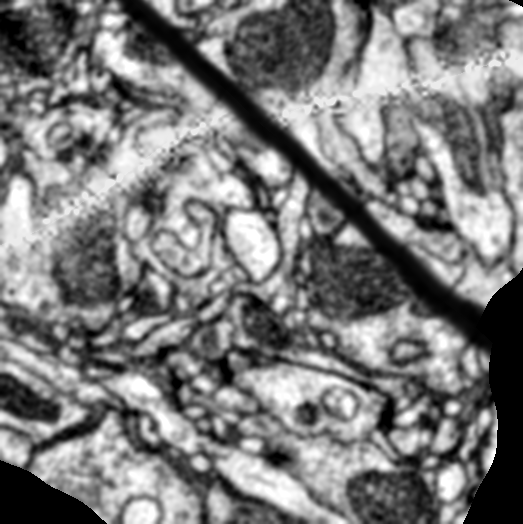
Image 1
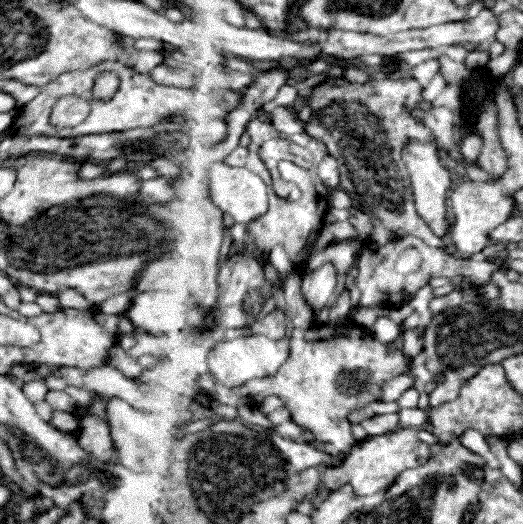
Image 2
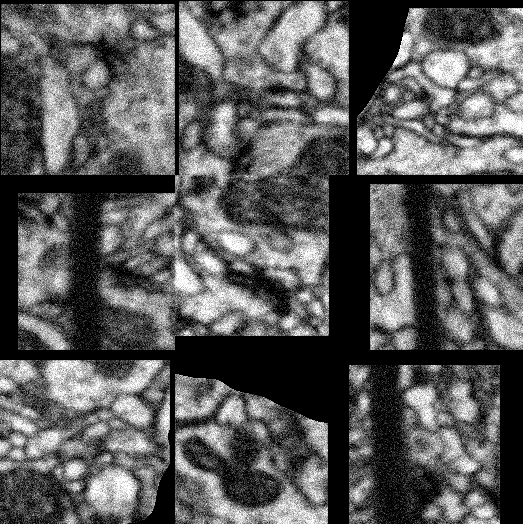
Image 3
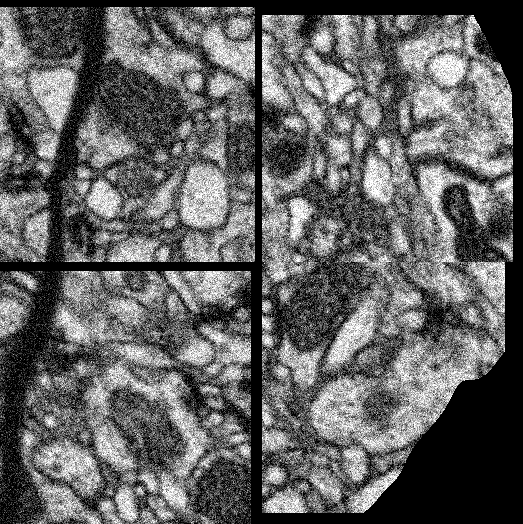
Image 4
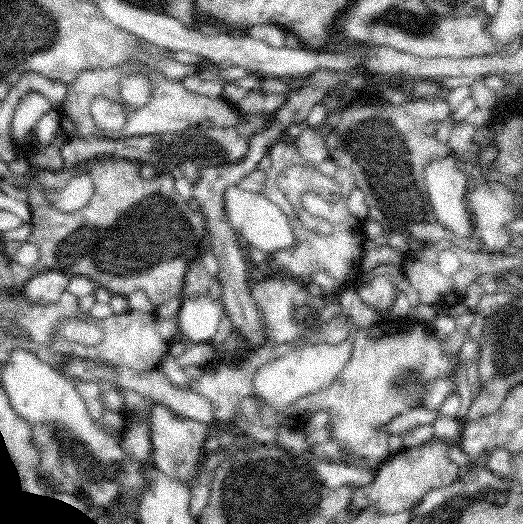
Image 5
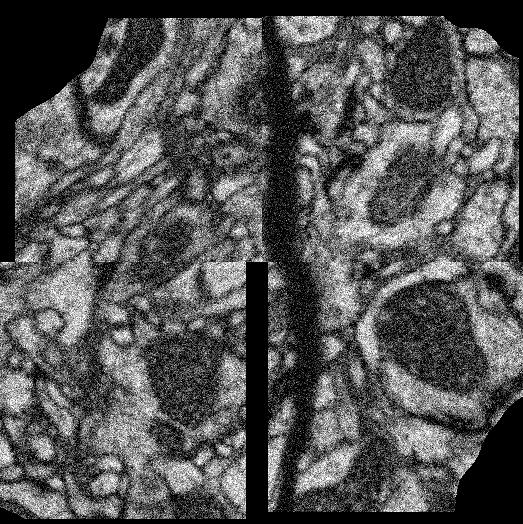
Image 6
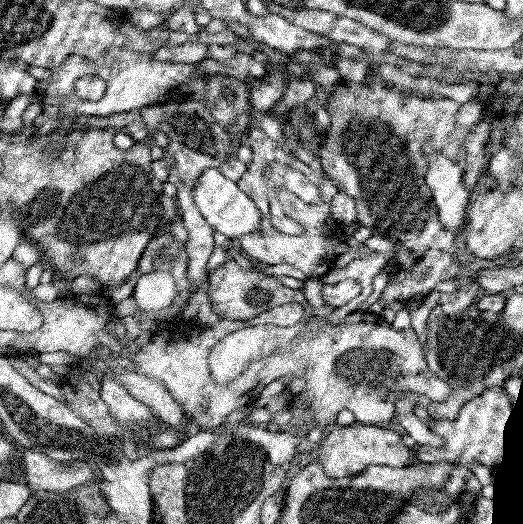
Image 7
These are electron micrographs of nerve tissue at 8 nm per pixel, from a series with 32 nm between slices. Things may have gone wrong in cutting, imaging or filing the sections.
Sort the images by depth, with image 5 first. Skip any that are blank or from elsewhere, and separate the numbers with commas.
5, 2, 1, 7, 6, 4, 3

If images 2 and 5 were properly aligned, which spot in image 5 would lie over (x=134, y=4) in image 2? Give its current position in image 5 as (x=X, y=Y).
(x=160, y=14)

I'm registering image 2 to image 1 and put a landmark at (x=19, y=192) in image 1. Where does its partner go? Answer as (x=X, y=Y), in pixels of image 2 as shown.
(x=429, y=202)

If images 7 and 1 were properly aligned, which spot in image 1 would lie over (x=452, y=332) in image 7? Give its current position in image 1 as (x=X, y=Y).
(x=45, y=56)

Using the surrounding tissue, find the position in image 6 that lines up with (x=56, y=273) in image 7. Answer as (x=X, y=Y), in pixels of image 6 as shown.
(x=228, y=430)

